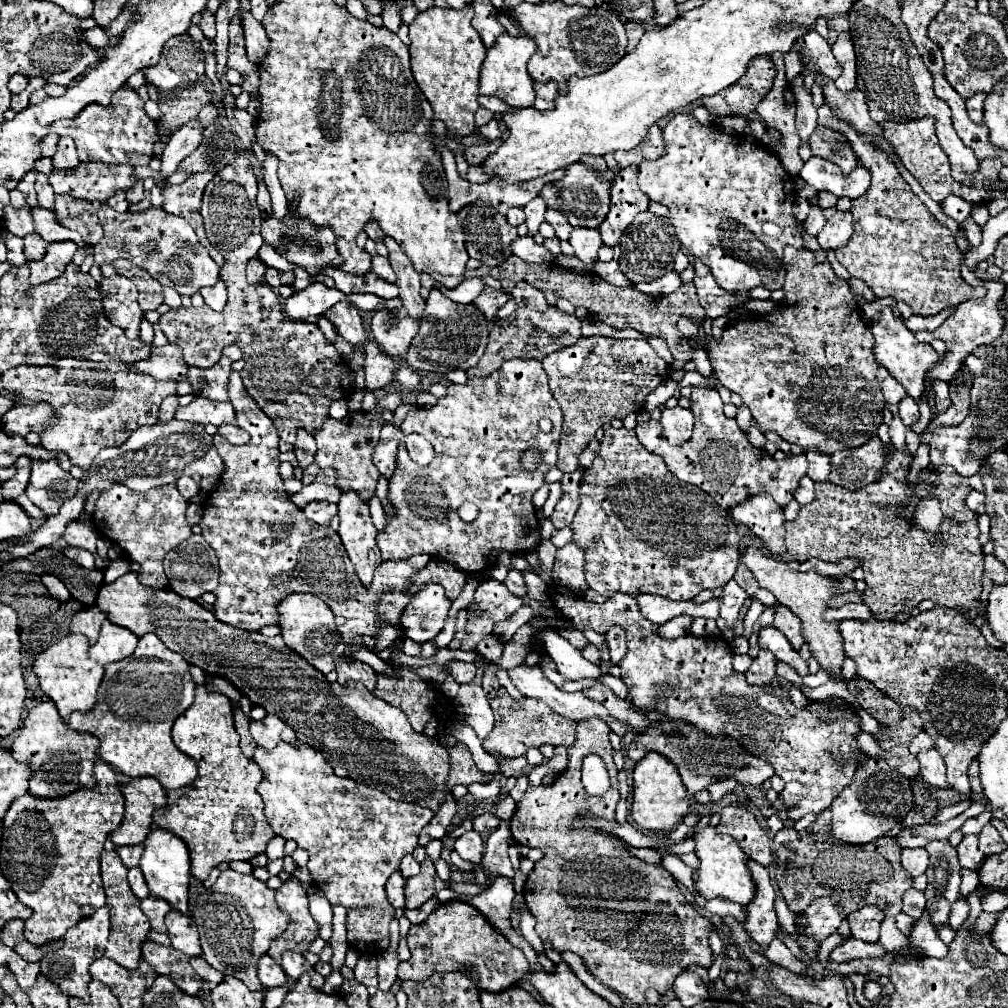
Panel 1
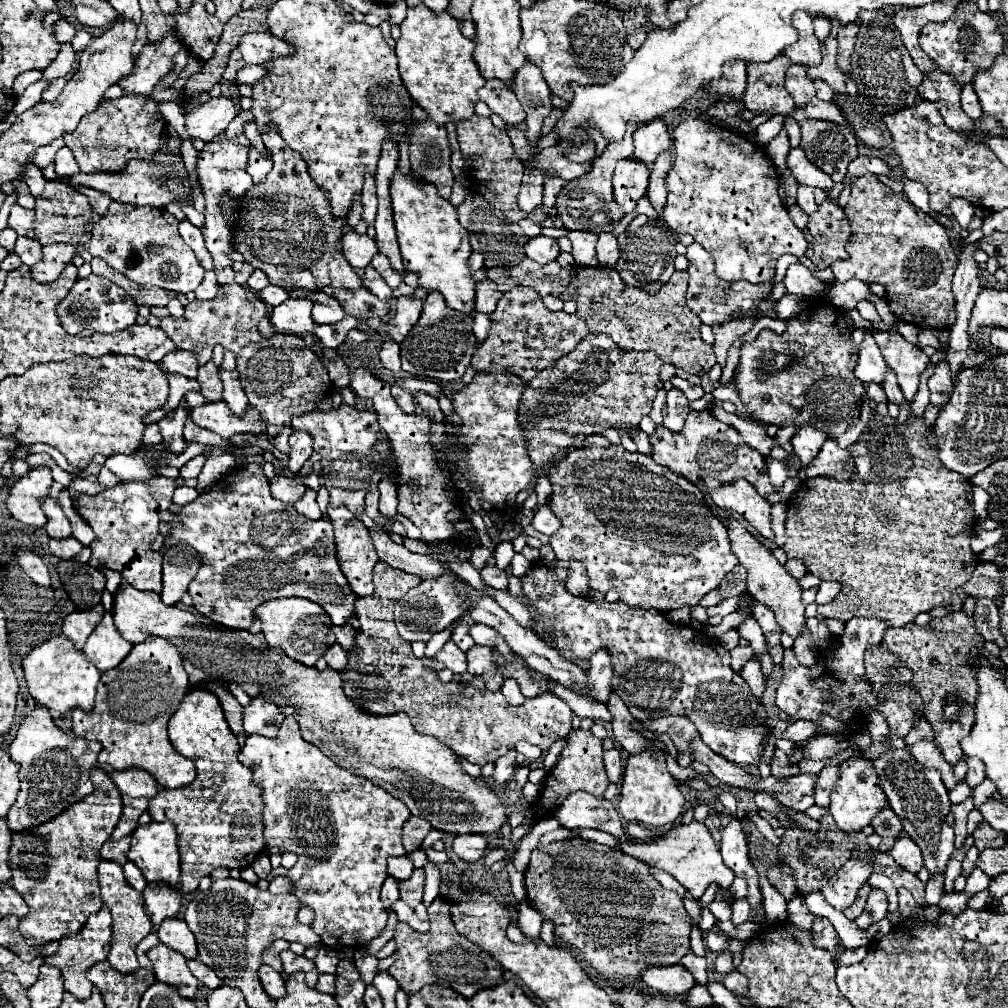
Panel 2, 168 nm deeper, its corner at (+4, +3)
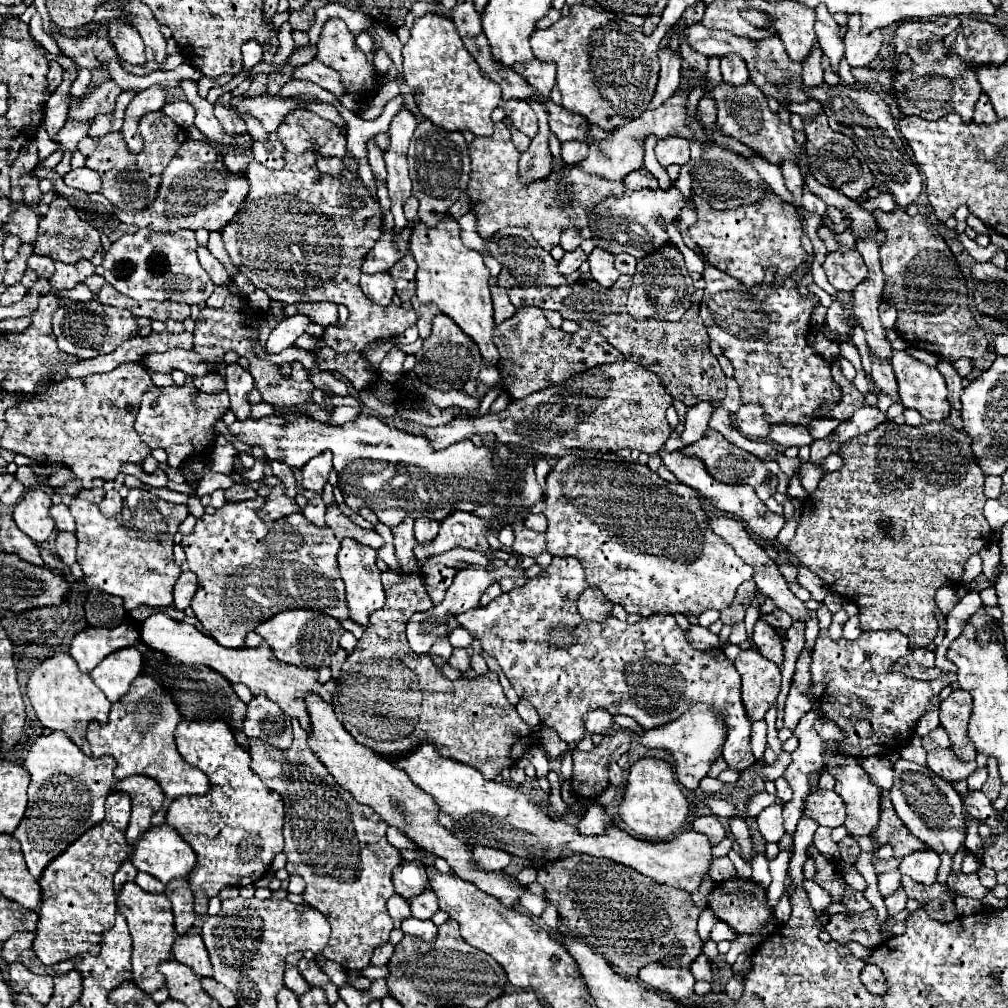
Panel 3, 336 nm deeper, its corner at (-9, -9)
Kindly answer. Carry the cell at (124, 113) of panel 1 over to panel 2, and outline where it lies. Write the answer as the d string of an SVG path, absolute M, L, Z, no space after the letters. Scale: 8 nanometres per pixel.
M121 96L115 100L103 100L101 108L97 108L89 116L83 116L77 130L65 132L63 140L71 148L81 172L97 172L97 170L115 172L115 170L121 170L125 166L125 162L131 158L151 156L159 148L159 138L161 138L163 130L165 130L165 120L163 120L155 100L147 100L145 96Z

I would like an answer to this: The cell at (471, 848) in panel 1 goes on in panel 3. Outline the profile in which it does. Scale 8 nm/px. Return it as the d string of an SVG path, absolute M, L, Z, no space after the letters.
M488 846L474 848L474 858L476 858L476 864L484 870L504 870L510 864L510 854L508 852L488 848Z

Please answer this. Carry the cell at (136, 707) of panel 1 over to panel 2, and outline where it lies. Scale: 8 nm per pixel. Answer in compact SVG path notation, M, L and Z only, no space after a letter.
M149 636L145 642L133 646L129 656L109 672L101 674L95 706L91 712L73 710L73 726L71 730L85 740L97 740L103 744L99 752L99 764L109 764L113 770L127 770L127 768L141 768L147 770L163 788L181 788L187 786L195 778L195 764L177 754L167 738L167 722L171 714L179 708L181 700L189 690L187 672L183 668L183 660L173 644L161 640L157 636Z

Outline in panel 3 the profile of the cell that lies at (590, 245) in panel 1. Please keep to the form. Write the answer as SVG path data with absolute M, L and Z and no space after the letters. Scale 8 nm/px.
M594 248L594 252L588 256L590 274L592 278L602 286L610 288L620 278L620 272L614 268L614 256L602 248Z

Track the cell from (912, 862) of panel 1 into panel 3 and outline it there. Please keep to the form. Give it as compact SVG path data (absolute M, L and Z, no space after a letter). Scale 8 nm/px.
M920 850L914 852L910 856L906 856L900 862L900 872L908 874L912 880L920 882L920 884L934 884L936 882L936 872L940 866L940 856L932 850Z

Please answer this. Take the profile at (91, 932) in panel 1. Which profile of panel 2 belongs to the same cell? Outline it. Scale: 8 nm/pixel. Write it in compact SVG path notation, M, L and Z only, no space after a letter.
M101 908L97 914L91 914L89 920L85 922L85 926L73 934L73 936L65 936L59 940L59 950L53 956L47 956L45 962L49 966L55 966L61 970L63 978L65 978L65 990L71 992L73 996L85 1000L91 996L91 988L93 984L87 980L85 970L89 966L93 966L99 960L105 960L109 954L109 940L111 940L111 912L109 908Z

